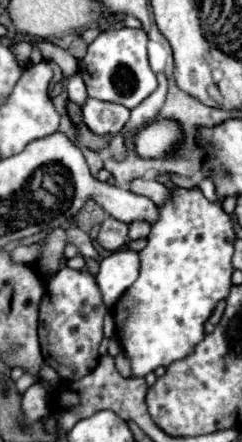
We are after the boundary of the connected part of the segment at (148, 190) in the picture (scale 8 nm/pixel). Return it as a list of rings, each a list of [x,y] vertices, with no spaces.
[[[137,178],[137,180],[133,180],[127,188],[129,188],[131,192],[135,192],[135,194],[141,194],[141,196],[151,198],[157,206],[165,204],[165,202],[173,196],[173,194],[167,190],[167,186],[163,186],[163,184],[157,182],[157,180],[141,180],[141,178]]]

